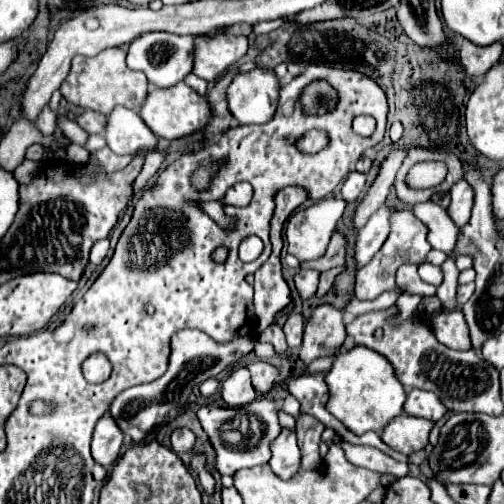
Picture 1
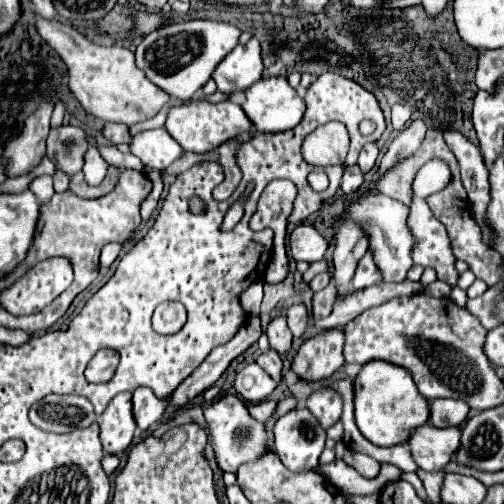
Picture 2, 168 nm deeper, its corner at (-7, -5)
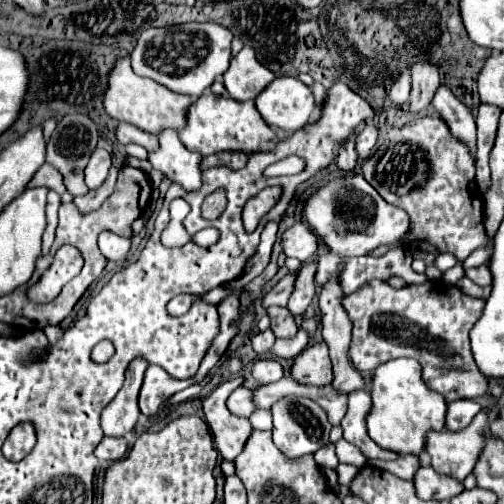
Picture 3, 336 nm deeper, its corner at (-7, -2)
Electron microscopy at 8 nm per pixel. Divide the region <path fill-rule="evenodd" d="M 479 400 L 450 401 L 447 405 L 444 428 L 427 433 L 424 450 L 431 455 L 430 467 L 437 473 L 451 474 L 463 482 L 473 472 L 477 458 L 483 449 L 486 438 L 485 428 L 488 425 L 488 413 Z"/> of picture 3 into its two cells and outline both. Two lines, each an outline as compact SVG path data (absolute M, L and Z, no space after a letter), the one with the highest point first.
M479 400L450 401L447 405L444 428L449 431L460 431L473 420L479 411L483 410L483 403Z
M481 410L477 416L460 431L449 431L443 428L439 431L431 430L427 433L424 450L431 455L430 467L437 473L451 474L463 482L464 479L473 472L477 458L483 449L486 438L484 437L485 428L488 425L488 413Z

